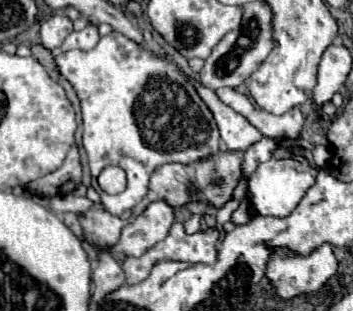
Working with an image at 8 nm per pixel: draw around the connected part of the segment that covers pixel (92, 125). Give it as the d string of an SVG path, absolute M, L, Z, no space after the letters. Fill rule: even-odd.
M113 32L109 36L103 36L99 44L85 52L85 50L69 50L55 58L61 74L73 84L79 100L81 100L81 112L83 112L83 148L87 152L89 168L93 174L91 186L99 192L103 206L115 214L121 216L125 210L131 210L141 198L147 194L149 176L155 168L167 162L181 162L191 164L199 160L207 160L209 156L219 152L219 128L215 124L215 118L211 110L205 106L205 102L199 98L191 82L181 74L181 70L161 52L143 50L129 38L125 38L119 32ZM105 166L121 166L127 172L127 188L125 192L111 196L103 192L97 184L97 176Z

